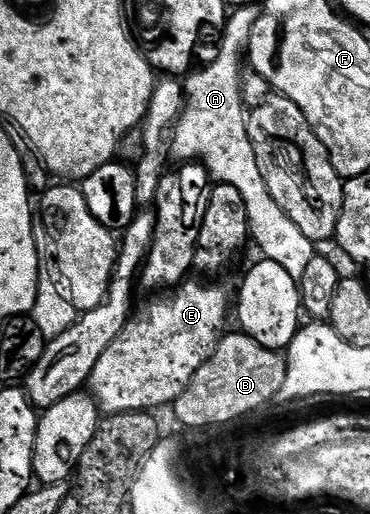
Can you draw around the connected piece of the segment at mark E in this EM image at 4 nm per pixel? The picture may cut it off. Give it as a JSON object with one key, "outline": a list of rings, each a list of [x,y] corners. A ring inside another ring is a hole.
{"outline":[[[186,279],[168,294],[150,299],[153,301],[130,319],[119,338],[107,346],[103,358],[95,362],[95,370],[89,375],[87,388],[102,413],[144,412],[157,410],[153,408],[161,408],[164,404],[172,405],[183,394],[183,390],[187,390],[191,378],[195,378],[197,371],[213,357],[226,331],[225,315],[228,312],[230,315],[231,300],[225,297],[223,289],[212,288],[193,279]]]}

